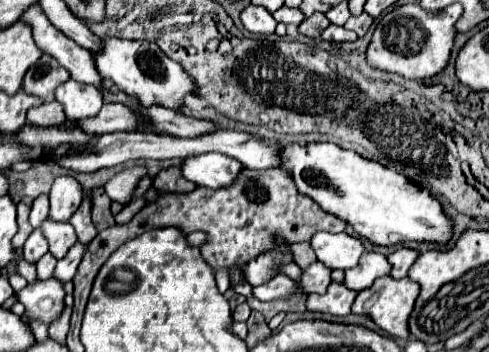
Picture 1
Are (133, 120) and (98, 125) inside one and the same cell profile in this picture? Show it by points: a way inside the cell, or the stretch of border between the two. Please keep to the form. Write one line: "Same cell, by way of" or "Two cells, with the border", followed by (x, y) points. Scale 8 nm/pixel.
Same cell, by way of (115, 122)

